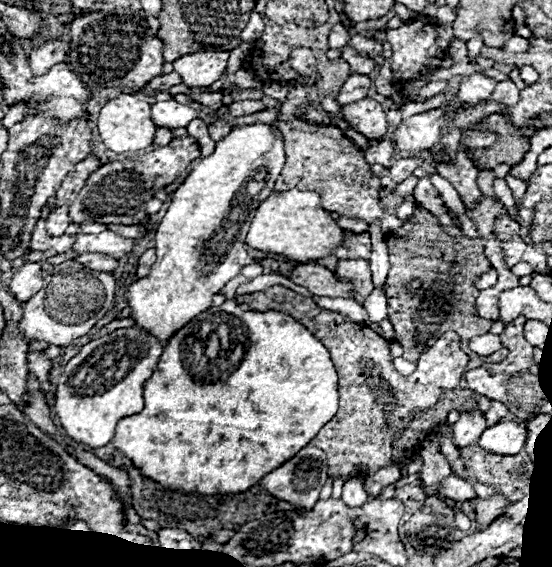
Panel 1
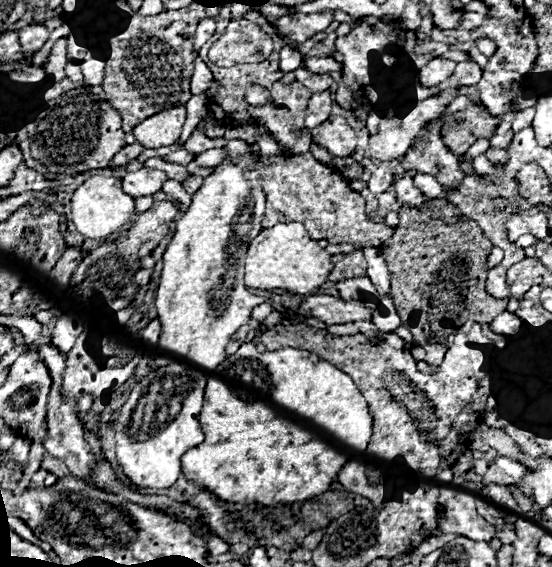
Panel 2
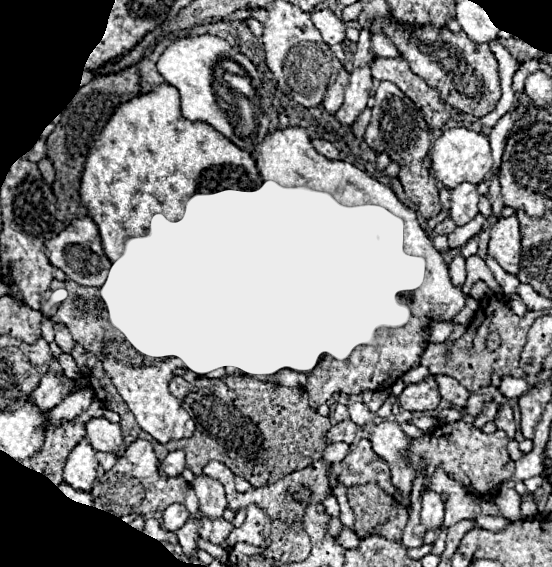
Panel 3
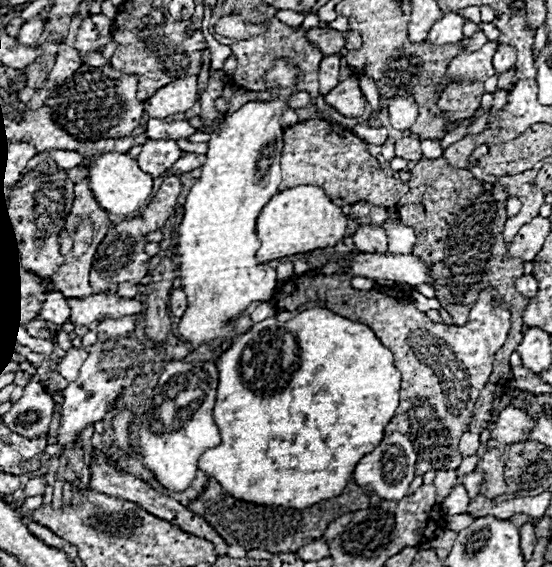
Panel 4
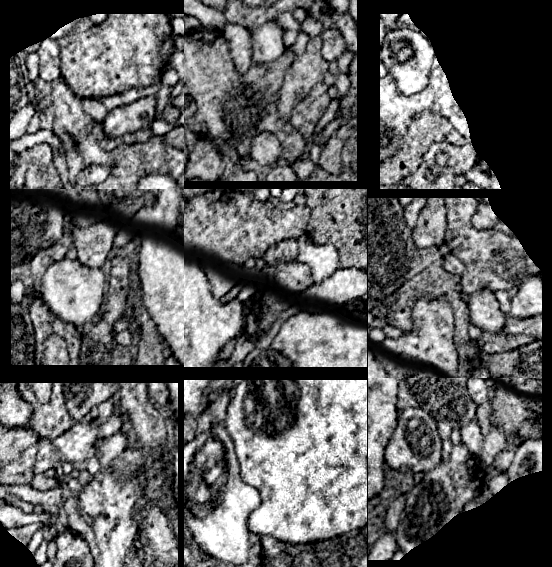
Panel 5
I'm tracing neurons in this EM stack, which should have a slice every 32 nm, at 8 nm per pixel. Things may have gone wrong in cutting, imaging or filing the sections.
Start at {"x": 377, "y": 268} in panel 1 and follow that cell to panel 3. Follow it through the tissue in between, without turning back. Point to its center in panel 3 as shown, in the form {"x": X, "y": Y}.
{"x": 284, "y": 377}

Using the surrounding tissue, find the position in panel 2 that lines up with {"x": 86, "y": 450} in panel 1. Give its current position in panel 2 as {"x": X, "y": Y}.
{"x": 156, "y": 495}

